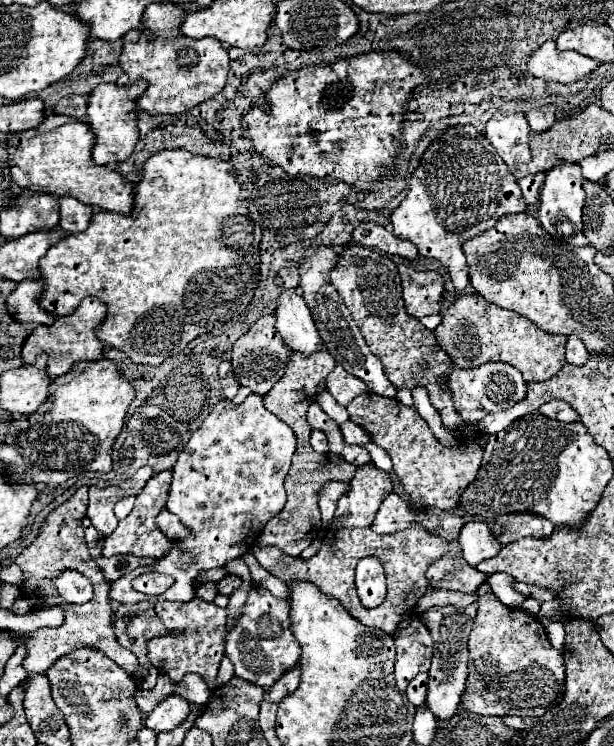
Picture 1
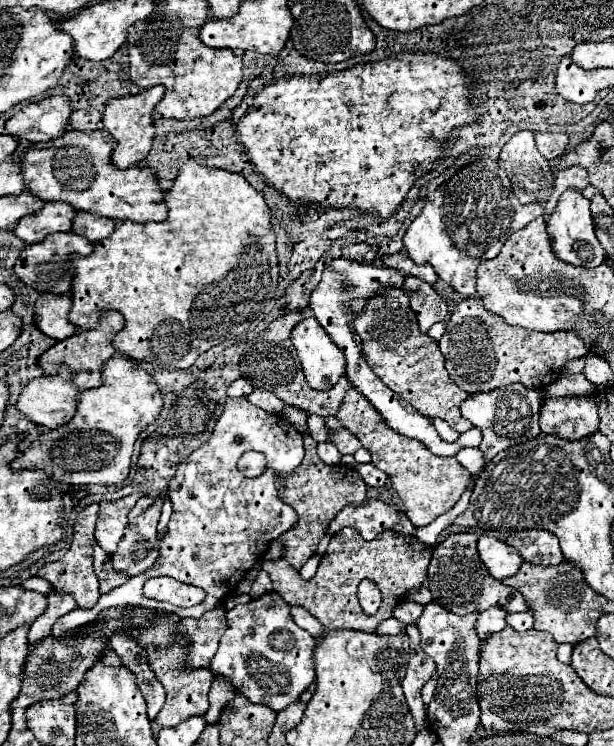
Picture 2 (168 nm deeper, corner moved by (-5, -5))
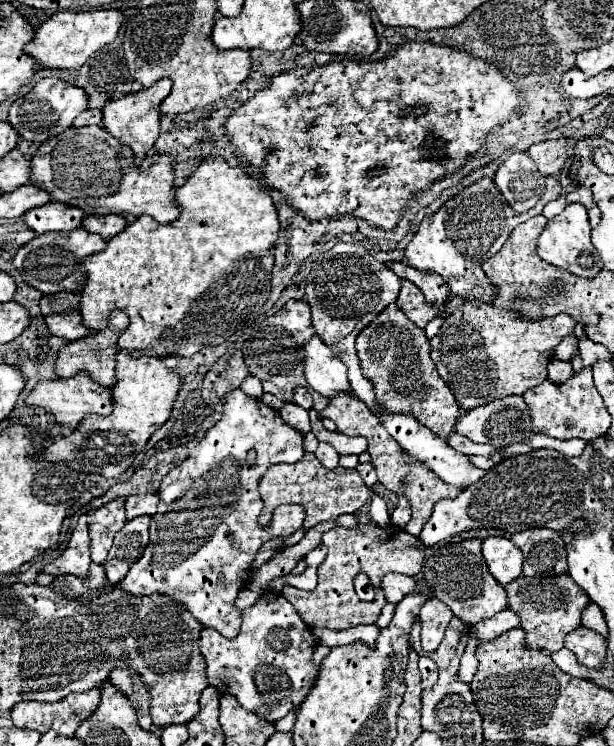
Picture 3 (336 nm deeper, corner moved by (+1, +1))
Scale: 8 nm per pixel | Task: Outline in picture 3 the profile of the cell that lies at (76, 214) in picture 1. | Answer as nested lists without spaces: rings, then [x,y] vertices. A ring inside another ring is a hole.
[[[88,215],[82,219],[82,227],[90,233],[98,233],[108,239],[126,227],[126,219],[120,215]]]

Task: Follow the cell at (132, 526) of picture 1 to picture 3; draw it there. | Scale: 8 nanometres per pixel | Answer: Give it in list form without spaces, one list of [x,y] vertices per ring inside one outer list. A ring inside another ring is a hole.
[[[140,515],[126,521],[126,525],[116,533],[114,545],[104,561],[106,577],[112,585],[124,579],[130,567],[142,557],[148,545],[148,525],[150,525],[150,515]]]

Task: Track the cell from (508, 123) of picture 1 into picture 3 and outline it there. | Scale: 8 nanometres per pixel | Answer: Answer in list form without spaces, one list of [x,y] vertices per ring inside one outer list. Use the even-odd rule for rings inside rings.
[[[512,151],[494,175],[496,187],[502,191],[514,211],[522,213],[536,205],[546,189],[546,175],[538,171],[528,151]]]

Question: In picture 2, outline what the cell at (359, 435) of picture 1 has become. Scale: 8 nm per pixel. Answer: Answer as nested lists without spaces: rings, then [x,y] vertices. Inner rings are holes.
[[[340,429],[340,431],[336,431],[336,433],[332,433],[332,437],[334,437],[334,445],[336,445],[336,449],[342,453],[342,455],[346,455],[346,453],[356,453],[362,445],[360,445],[360,441],[348,431],[348,429]]]

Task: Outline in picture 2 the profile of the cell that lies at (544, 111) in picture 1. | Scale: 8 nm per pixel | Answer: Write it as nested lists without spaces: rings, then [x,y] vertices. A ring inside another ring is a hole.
[[[534,133],[538,151],[548,159],[554,161],[556,157],[562,157],[568,147],[568,135],[564,133]]]

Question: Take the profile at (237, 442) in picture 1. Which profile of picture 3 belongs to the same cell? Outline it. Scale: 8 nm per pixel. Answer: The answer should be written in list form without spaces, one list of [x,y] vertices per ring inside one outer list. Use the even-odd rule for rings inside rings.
[[[234,389],[224,395],[222,405],[222,419],[208,429],[190,457],[162,479],[158,513],[230,505],[224,507],[224,515],[220,515],[216,523],[210,523],[208,533],[204,529],[200,531],[200,525],[192,527],[192,521],[150,523],[150,540],[144,555],[116,587],[130,595],[168,595],[172,601],[188,607],[192,617],[204,627],[214,627],[224,637],[232,639],[240,629],[240,613],[234,607],[234,599],[248,579],[248,567],[256,551],[262,543],[274,539],[274,535],[292,535],[304,521],[304,509],[300,505],[282,505],[274,509],[270,525],[262,527],[258,517],[264,503],[256,491],[258,481],[268,465],[296,463],[304,455],[304,449],[302,435],[284,423],[276,409],[264,405],[260,399],[246,397],[240,389]],[[252,447],[258,451],[258,461],[250,467],[244,459],[246,451]],[[212,485],[226,485],[226,493],[216,493]],[[204,487],[208,487],[206,493],[202,493]],[[224,495],[232,495],[232,501],[224,501]]]

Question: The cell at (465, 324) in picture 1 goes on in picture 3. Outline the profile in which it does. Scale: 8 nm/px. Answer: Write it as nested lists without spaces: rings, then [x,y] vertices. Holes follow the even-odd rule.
[[[464,299],[454,309],[454,313],[450,313],[444,319],[438,335],[430,339],[432,361],[436,363],[440,377],[452,389],[460,407],[464,411],[468,411],[472,407],[478,407],[480,403],[490,403],[492,399],[500,399],[500,397],[512,395],[512,393],[522,395],[528,389],[540,385],[548,375],[548,363],[554,359],[554,355],[552,355],[554,347],[564,337],[574,335],[574,327],[576,327],[576,323],[570,315],[556,315],[556,317],[540,319],[540,321],[522,321],[522,319],[516,319],[516,315],[512,315],[512,311],[506,311],[506,319],[504,319],[502,313],[496,311],[496,307],[492,307],[490,303],[482,303],[476,299]]]

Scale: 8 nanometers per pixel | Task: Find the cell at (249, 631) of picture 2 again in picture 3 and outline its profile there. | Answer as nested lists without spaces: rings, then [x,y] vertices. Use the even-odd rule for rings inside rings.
[[[264,591],[252,607],[242,611],[242,627],[234,639],[220,635],[212,627],[204,627],[200,637],[200,651],[208,665],[206,669],[208,683],[216,687],[220,693],[236,695],[238,703],[244,709],[254,711],[258,717],[272,723],[282,719],[292,707],[298,707],[306,699],[308,691],[312,689],[318,675],[318,667],[312,663],[314,647],[316,641],[312,641],[312,633],[308,625],[300,619],[292,603],[274,591]]]

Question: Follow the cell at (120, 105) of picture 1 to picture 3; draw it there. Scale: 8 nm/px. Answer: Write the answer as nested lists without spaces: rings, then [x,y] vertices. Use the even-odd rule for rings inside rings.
[[[162,79],[158,83],[154,83],[152,87],[148,89],[142,89],[138,93],[128,93],[124,95],[122,99],[116,99],[116,101],[110,101],[106,103],[106,107],[102,109],[104,117],[104,127],[122,143],[122,145],[128,145],[134,153],[134,161],[140,163],[148,149],[154,145],[156,137],[158,137],[158,123],[160,123],[160,103],[162,99],[168,95],[168,91],[172,89],[172,81],[170,79]]]

